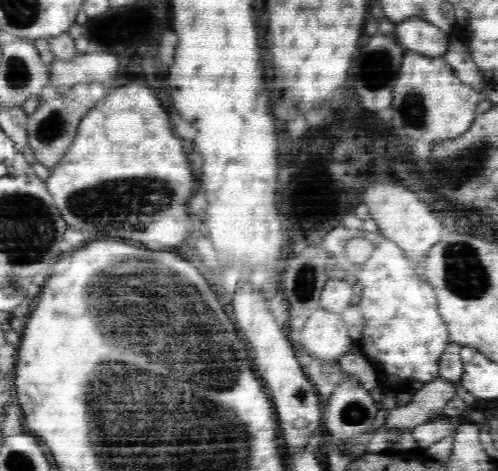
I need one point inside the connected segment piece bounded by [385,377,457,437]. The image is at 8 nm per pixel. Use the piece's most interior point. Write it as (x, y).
(433, 396)

